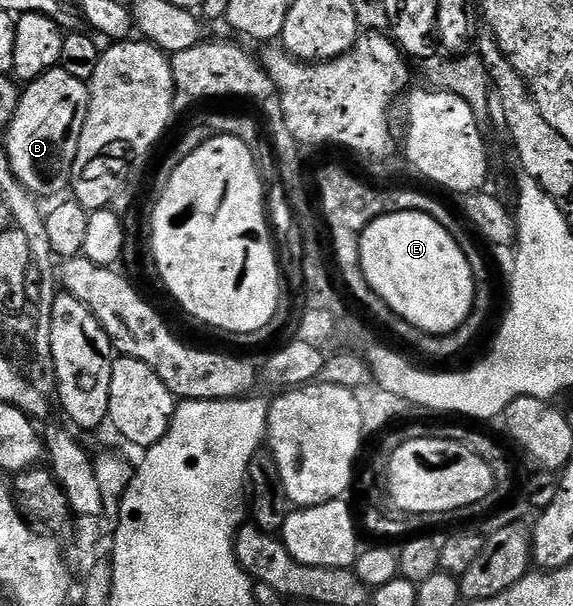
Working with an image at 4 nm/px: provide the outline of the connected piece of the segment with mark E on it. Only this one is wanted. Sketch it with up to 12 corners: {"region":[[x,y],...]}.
{"region":[[421,211],[360,238],[377,300],[449,335],[476,282],[454,238]]}

